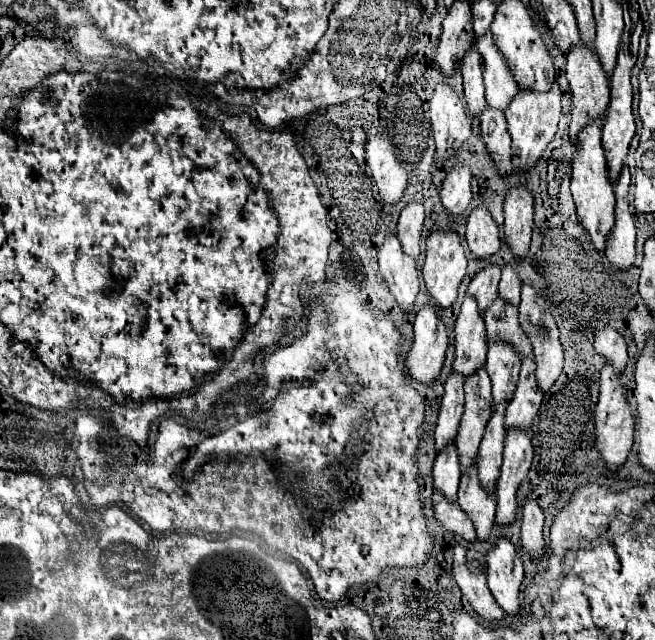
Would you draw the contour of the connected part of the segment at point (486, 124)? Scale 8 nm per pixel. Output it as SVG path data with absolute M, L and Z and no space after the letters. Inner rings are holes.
M486 106L480 114L480 130L482 130L482 140L486 142L488 152L492 154L498 170L502 174L512 172L512 138L506 130L506 118L504 110L494 110L492 106Z

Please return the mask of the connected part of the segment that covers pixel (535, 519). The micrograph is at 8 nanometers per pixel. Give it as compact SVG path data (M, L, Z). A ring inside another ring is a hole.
M526 498L522 504L522 532L520 540L524 550L532 556L538 558L544 550L544 514L534 498Z

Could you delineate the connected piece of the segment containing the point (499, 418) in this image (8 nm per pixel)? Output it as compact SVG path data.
M502 402L496 406L492 418L488 420L486 434L480 442L478 452L478 470L480 470L480 482L486 490L494 490L496 480L500 476L502 466L502 452L504 452L504 438L506 438L506 426L504 426L504 414L506 414L508 402Z

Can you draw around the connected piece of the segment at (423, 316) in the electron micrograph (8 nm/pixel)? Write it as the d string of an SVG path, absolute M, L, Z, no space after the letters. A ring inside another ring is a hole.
M434 304L420 308L414 320L414 344L406 356L410 376L420 382L438 378L448 348L448 330Z

